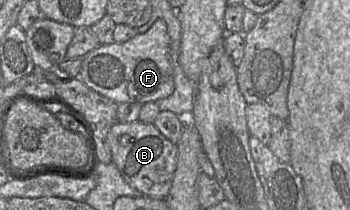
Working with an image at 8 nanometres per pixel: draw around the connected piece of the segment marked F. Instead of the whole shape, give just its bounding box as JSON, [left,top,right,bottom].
[79,19,175,103]

